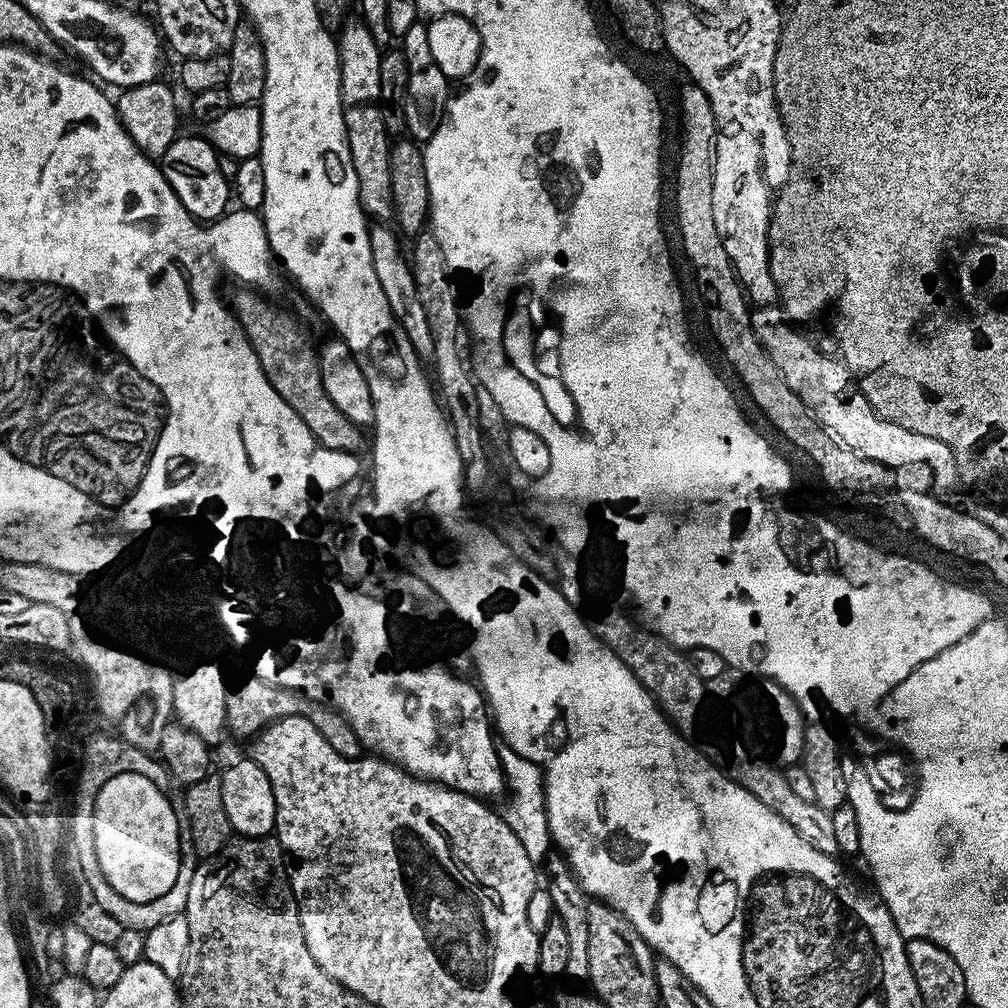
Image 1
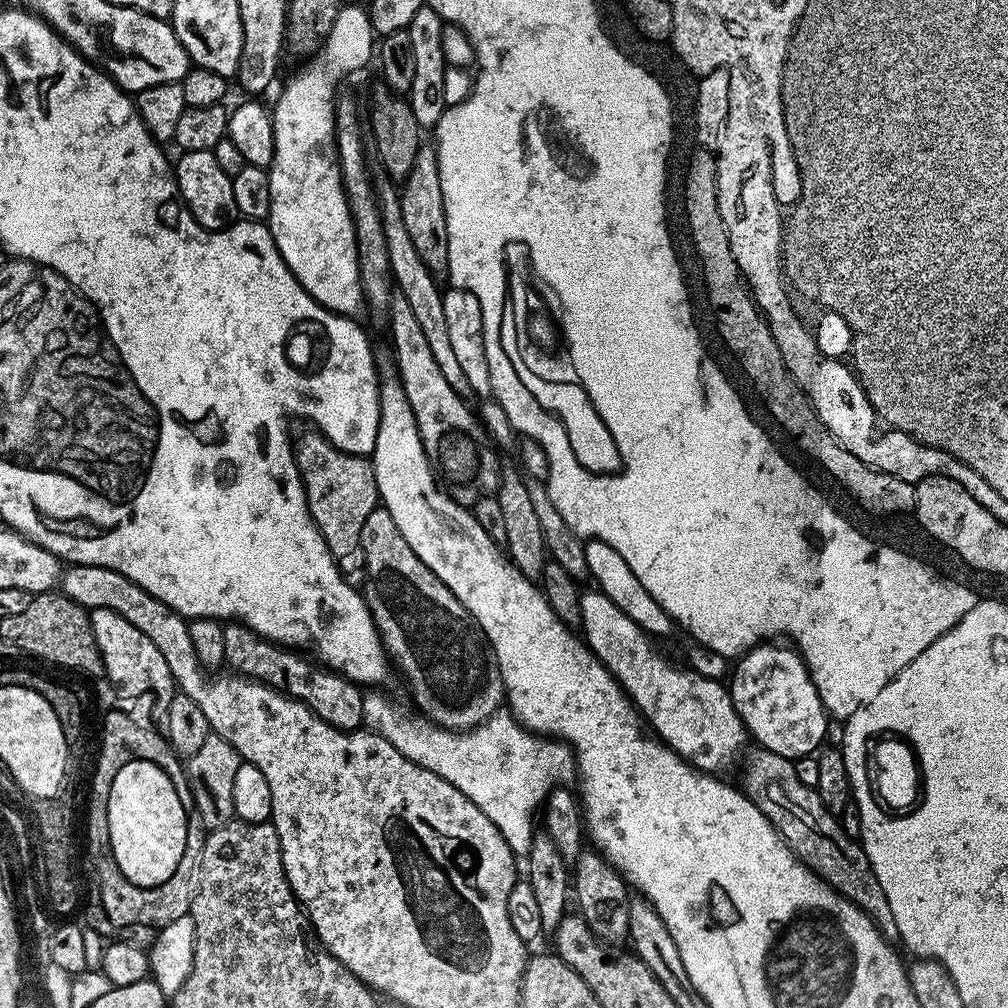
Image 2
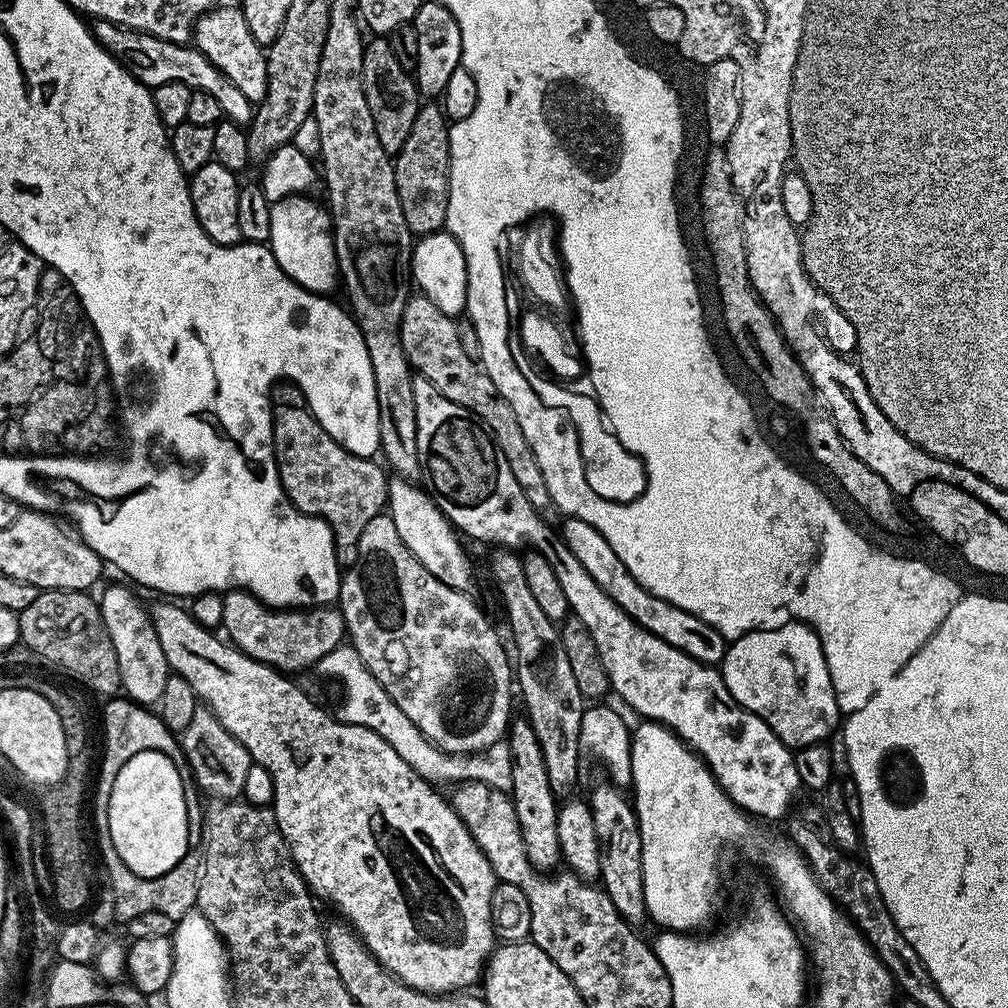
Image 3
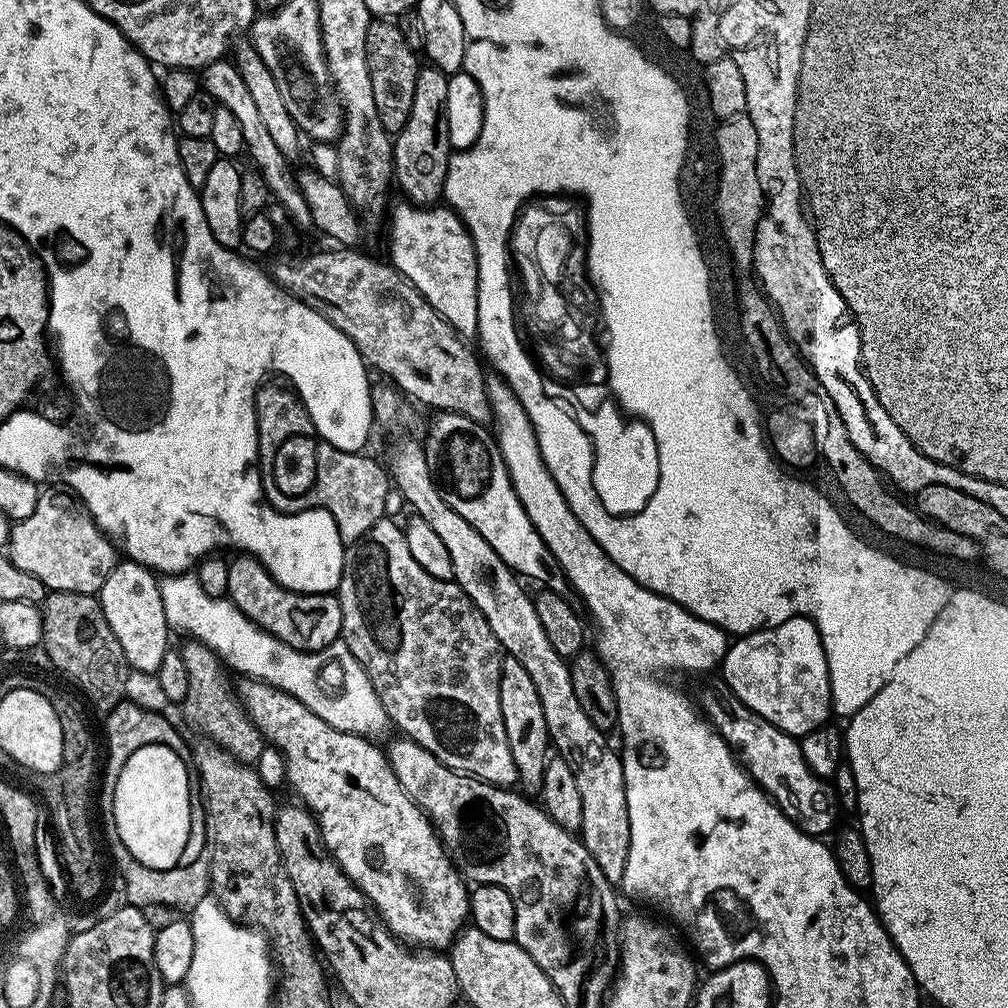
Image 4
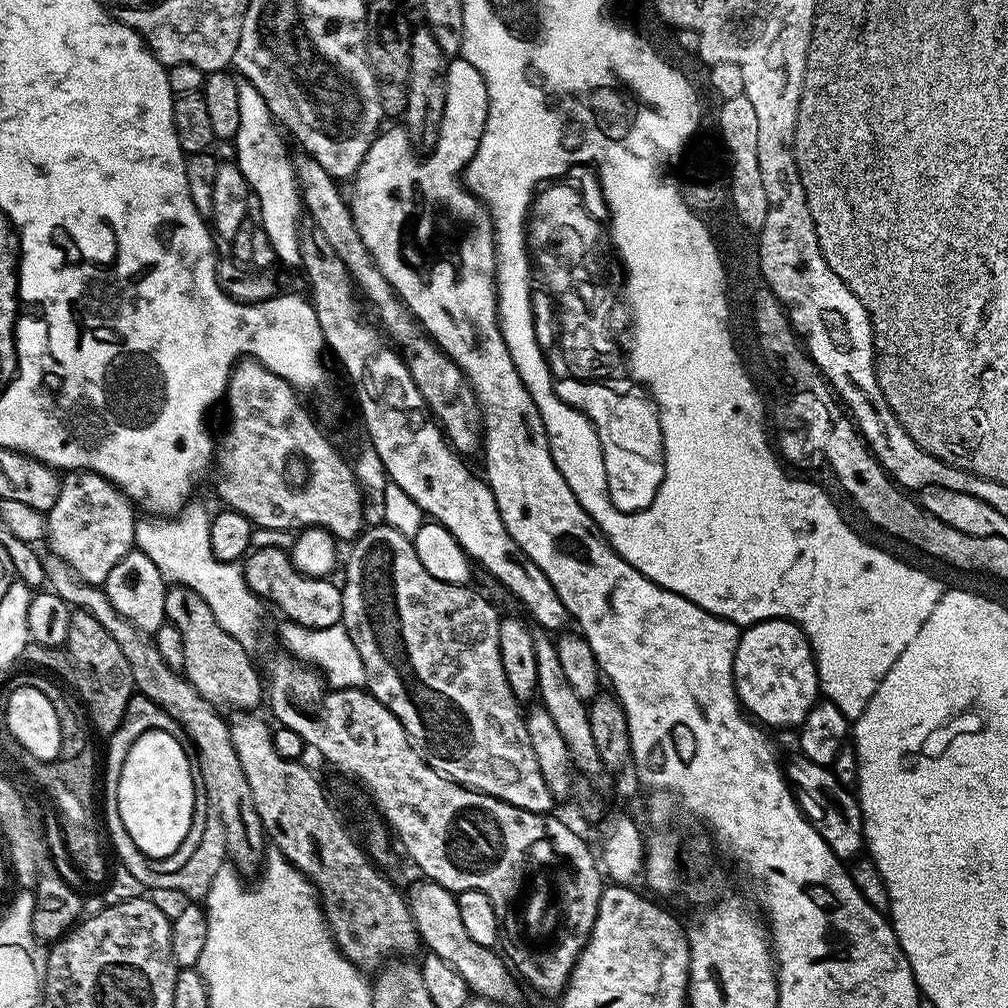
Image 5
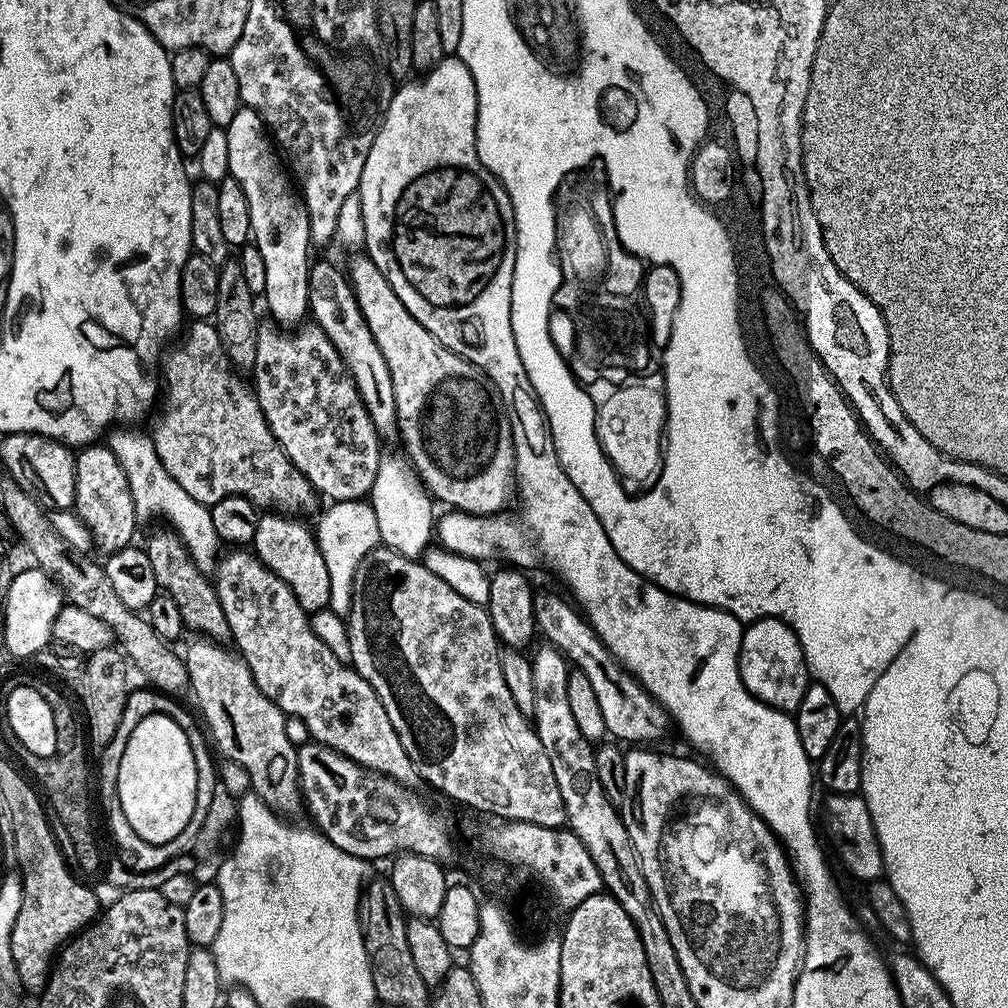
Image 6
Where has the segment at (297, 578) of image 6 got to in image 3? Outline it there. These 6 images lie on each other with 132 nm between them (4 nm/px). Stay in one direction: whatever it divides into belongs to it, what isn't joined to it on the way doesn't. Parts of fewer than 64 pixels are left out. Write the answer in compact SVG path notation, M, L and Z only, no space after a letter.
M229 590L223 593L222 632L232 647L246 654L254 662L262 662L275 668L277 672L296 674L311 664L319 665L325 656L330 656L335 648L341 647L346 636L344 616L336 606L313 606L311 608L274 608L263 604L252 592Z

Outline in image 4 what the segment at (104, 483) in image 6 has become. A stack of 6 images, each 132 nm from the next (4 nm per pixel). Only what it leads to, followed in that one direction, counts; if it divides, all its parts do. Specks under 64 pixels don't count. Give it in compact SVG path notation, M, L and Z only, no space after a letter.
M42 494L38 498L38 506L34 506L34 514L12 524L6 551L14 566L18 566L18 570L26 570L26 574L34 574L34 578L38 578L53 592L67 592L69 589L73 592L83 592L85 589L92 590L104 584L106 578L116 568L118 549L87 511L79 511L75 512L74 509L59 504L54 497Z

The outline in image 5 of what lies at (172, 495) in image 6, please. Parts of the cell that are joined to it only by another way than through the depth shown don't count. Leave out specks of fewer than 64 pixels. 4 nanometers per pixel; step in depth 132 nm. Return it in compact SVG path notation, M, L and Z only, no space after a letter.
M198 500L187 502L173 517L143 517L135 526L134 546L154 562L165 583L184 585L200 594L222 630L238 638L238 642L252 646L260 628L260 600L246 586L244 569L237 561L224 563L214 556L210 545L211 517Z

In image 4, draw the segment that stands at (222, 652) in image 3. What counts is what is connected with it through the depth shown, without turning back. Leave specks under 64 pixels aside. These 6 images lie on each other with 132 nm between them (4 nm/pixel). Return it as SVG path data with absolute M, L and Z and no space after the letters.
M247 678L241 679L239 682L241 684L238 684L238 695L244 709L248 711L248 717L252 719L254 726L258 726L258 730L264 736L265 741L271 747L278 748L280 753L286 758L287 787L289 789L293 788L300 795L298 797L299 803L315 816L316 824L320 828L320 837L323 838L325 846L328 847L328 852L336 859L340 869L356 883L358 890L362 890L362 894L371 902L372 907L380 913L381 920L384 921L384 924L392 931L393 936L397 940L409 946L419 946L424 950L447 949L452 941L456 939L461 929L465 927L466 921L469 919L468 902L470 899L470 888L464 877L460 875L456 865L448 857L448 851L444 849L444 844L440 841L439 836L437 836L435 828L432 827L432 821L428 819L424 809L419 808L408 797L406 790L398 782L394 770L388 764L387 755L381 749L379 752L372 745L375 743L371 739L355 736L349 732L334 730L334 726L322 722L322 718L318 718L318 714L314 714L314 710L302 706L302 702L298 702L298 698L294 698L277 688L272 688L266 682Z

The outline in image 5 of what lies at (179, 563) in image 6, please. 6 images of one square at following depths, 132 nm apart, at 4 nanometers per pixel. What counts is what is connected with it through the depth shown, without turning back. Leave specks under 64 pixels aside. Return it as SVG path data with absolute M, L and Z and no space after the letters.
M171 585L164 593L164 614L167 623L178 626L182 634L184 667L182 675L218 709L256 710L266 692L262 672L256 669L249 649L238 638L226 634L218 624L206 600L184 585Z

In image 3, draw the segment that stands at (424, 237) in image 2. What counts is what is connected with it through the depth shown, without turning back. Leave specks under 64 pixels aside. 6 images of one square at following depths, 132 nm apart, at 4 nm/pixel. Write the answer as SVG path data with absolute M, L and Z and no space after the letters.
M424 102L420 105L420 113L414 118L414 127L406 137L406 143L400 153L394 157L394 182L398 186L398 202L402 202L402 215L406 217L406 226L410 227L415 237L428 236L441 231L446 225L448 209L448 167L450 166L450 146L448 130L450 120L436 102Z

